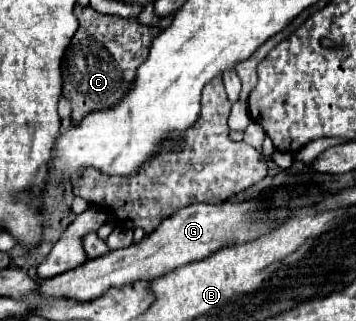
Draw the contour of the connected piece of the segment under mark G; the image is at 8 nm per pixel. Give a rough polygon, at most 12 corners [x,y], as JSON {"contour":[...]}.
{"contour":[[260,201],[190,205],[126,249],[40,281],[92,301],[152,281],[274,223]]}

